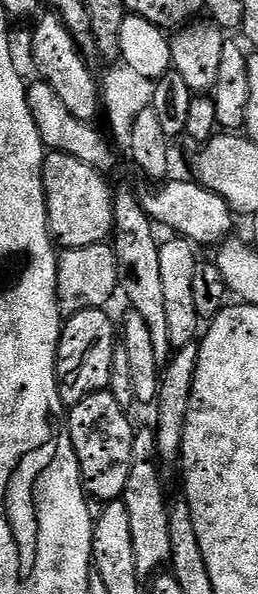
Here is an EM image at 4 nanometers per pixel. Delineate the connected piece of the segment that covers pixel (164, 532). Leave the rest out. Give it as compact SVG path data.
M136 429L129 480L125 480L125 492L121 499L129 512L129 532L133 535L133 561L137 563L139 573L143 576L162 571L171 561L171 545L169 544L171 512L167 494L163 491L163 478L159 475L161 466L157 461L156 448L154 429Z

